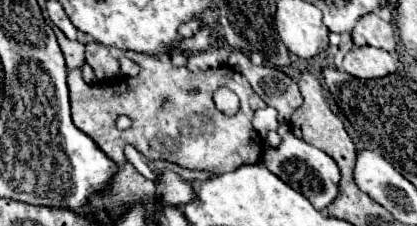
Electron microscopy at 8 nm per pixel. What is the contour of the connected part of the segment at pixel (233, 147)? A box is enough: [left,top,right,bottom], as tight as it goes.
[68,52,266,172]

